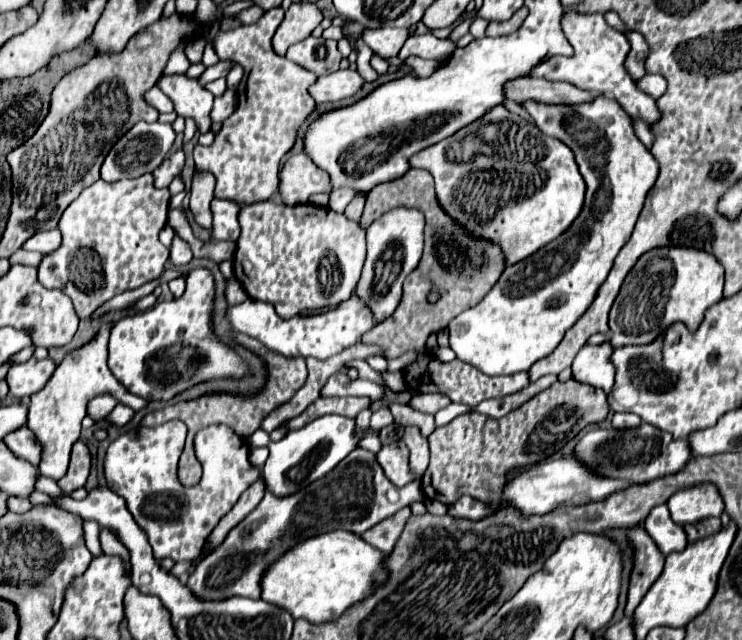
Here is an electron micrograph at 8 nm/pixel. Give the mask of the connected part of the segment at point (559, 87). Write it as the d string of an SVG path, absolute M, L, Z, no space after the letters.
M523 77L523 79L511 79L507 87L503 87L505 99L511 99L515 103L523 103L527 99L543 101L543 103L583 103L591 99L589 91L581 91L571 83L551 83L545 79L535 77Z

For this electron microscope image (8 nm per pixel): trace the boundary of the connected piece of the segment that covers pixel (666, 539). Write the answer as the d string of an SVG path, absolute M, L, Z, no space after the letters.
M659 505L649 513L649 517L645 519L645 529L663 555L677 553L687 547L687 535L681 525L673 523L667 505Z

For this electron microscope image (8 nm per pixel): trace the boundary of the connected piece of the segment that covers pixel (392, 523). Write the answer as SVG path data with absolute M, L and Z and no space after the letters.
M403 507L395 515L383 519L383 523L371 527L371 531L365 531L363 539L389 555L395 549L395 543L399 541L399 535L403 533L403 527L407 525L409 517L411 517L411 507Z

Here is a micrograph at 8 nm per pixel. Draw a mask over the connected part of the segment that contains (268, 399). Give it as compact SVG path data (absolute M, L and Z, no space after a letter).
M233 333L233 337L247 349L251 349L255 355L259 355L263 361L265 361L265 367L267 367L267 381L263 385L261 391L253 393L253 395L233 395L233 393L205 393L201 397L195 397L191 401L183 401L183 403L177 403L177 405L167 405L163 409L157 409L157 411L151 411L147 413L143 419L141 419L141 425L143 427L155 427L155 425L163 425L171 419L181 419L187 423L187 443L185 443L185 449L183 449L183 455L179 459L179 479L185 483L185 485L193 485L193 483L199 483L201 479L201 463L199 459L195 457L195 435L197 431L201 431L203 427L207 425L213 425L213 423L225 423L229 425L239 437L247 439L253 431L259 429L261 425L261 419L271 411L275 409L277 405L289 401L297 391L299 387L303 387L303 383L307 381L307 367L305 367L305 359L303 357L295 357L295 359L285 359L273 351L269 351L267 347L261 347L259 343L253 343L249 341L247 337L243 335L237 335Z

